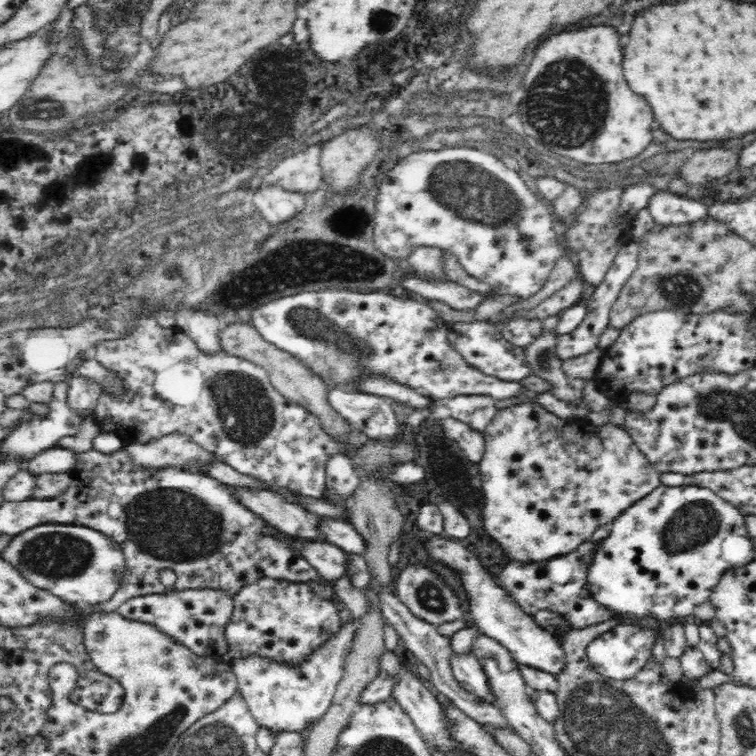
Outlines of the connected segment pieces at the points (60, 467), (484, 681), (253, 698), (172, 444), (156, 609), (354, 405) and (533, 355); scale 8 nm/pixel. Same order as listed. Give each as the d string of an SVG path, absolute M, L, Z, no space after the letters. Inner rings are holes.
M60 444L38 453L26 462L24 469L30 474L67 473L76 462L77 453L66 449Z
M455 654L450 656L452 674L462 688L471 691L472 694L486 698L488 702L496 706L496 695L488 687L488 677L482 669L482 663L474 654Z
M354 619L344 622L339 633L319 646L303 664L290 665L258 655L232 660L232 670L237 675L239 692L256 723L260 727L279 733L301 731L311 722L316 722L332 704L358 628L358 623Z
M172 431L148 442L134 441L122 450L132 455L132 461L141 468L184 469L208 472L212 464L220 463L220 457L195 442L184 431Z
M166 586L156 594L136 595L118 608L124 618L140 618L140 622L152 624L175 642L187 646L200 656L226 659L224 642L225 626L232 617L233 597L222 587L186 587L176 589Z
M328 391L328 399L340 416L366 434L367 439L387 441L401 436L391 398L365 392Z
M549 316L542 320L542 334L536 336L530 344L522 347L526 353L526 363L532 367L534 375L550 383L554 397L575 403L581 393L571 386L570 378L564 374L562 360L556 352L558 316Z

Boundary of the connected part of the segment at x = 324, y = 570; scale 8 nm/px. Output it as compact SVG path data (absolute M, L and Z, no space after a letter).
M289 537L289 543L298 555L302 555L302 559L306 559L306 562L317 570L323 580L338 581L348 574L351 556L344 550L333 546L331 542L308 542Z

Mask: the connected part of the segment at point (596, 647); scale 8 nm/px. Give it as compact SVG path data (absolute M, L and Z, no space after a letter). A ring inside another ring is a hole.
M620 623L610 628L604 635L590 639L585 652L593 669L606 678L613 678L615 681L624 681L634 678L639 670L642 670L647 662L653 657L653 646L661 630L652 623L650 626L638 626L633 624Z

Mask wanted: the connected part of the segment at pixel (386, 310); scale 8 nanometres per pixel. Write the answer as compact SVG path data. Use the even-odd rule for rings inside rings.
M350 290L302 292L302 294L290 294L274 302L268 302L264 306L258 306L251 314L250 323L264 340L302 360L302 363L306 362L306 366L312 366L309 372L328 378L334 384L352 384L356 378L360 378L360 372L366 372L372 376L382 376L387 380L419 389L435 399L445 400L466 394L488 395L500 405L525 400L526 387L522 387L520 383L506 382L504 379L488 376L483 371L470 366L448 343L446 322L427 302L417 297L412 300L398 300L394 296L380 294L380 292L360 294Z

